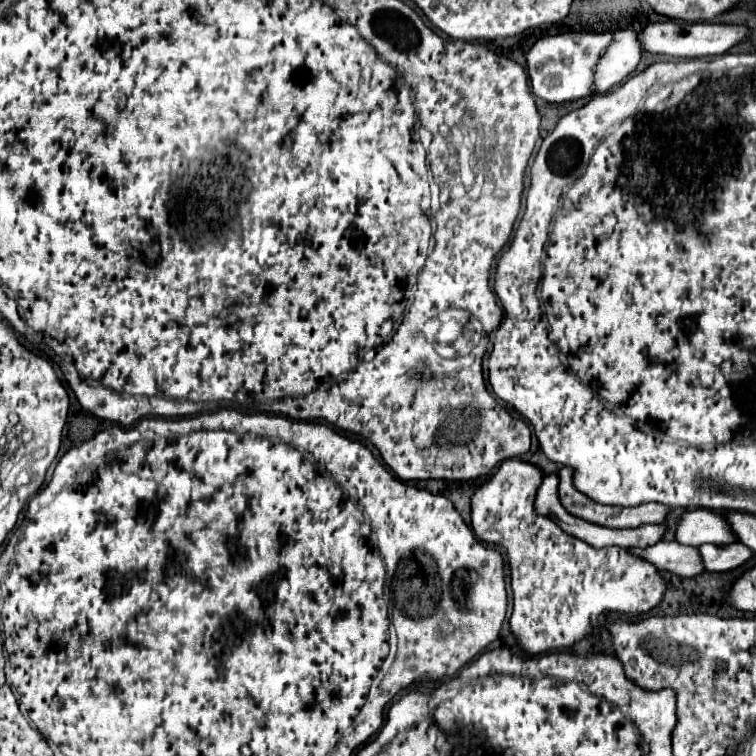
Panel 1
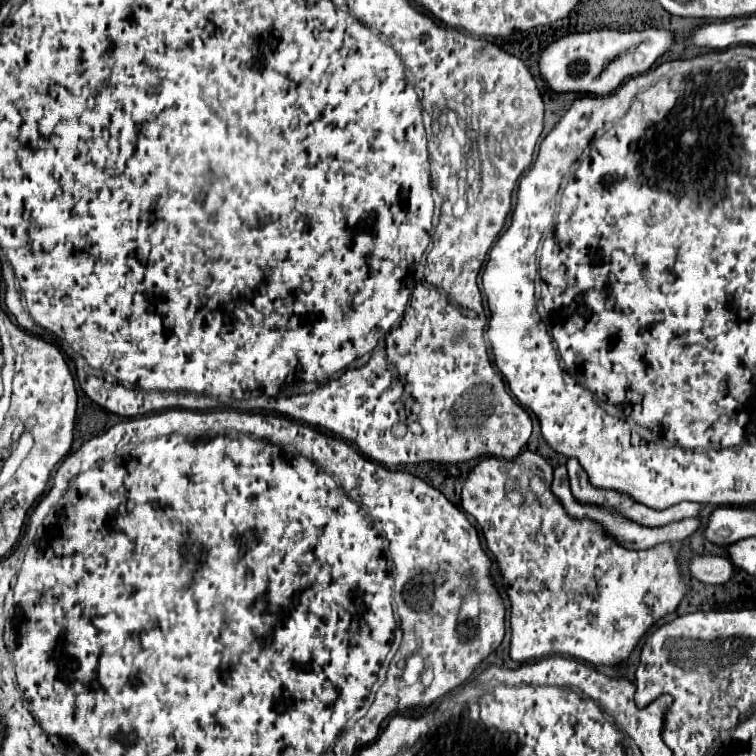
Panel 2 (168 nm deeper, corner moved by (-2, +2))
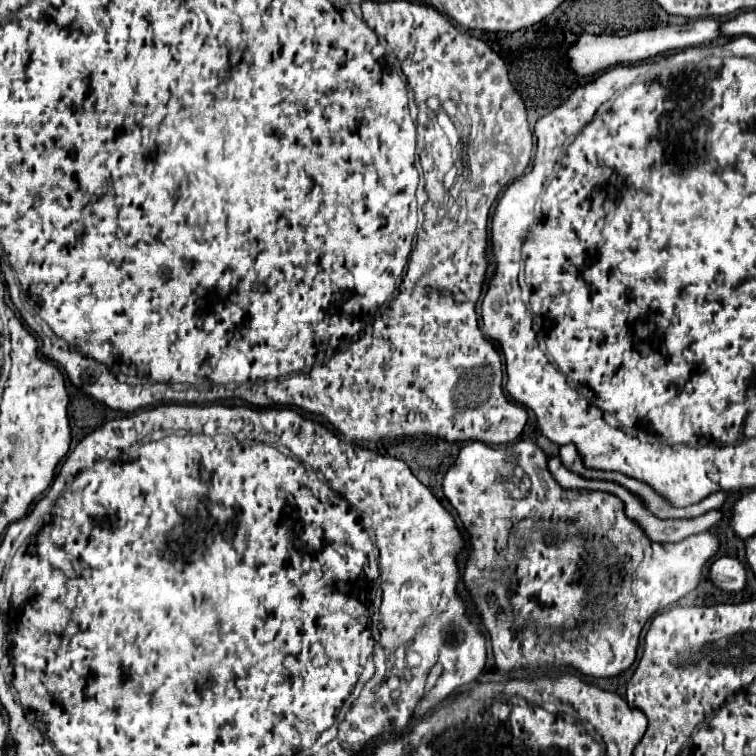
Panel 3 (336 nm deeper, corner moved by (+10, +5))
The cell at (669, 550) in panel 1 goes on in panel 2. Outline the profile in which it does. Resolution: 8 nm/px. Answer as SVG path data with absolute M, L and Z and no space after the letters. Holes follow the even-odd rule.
M702 555L702 557L694 557L694 561L690 563L690 573L702 583L724 585L732 579L734 565L726 557Z

